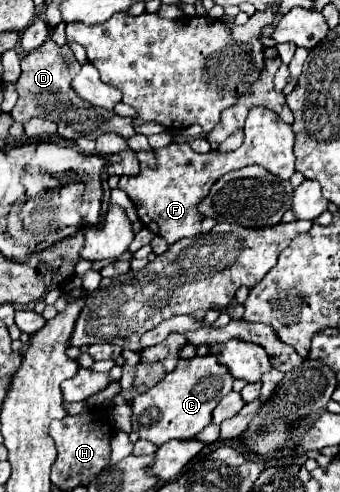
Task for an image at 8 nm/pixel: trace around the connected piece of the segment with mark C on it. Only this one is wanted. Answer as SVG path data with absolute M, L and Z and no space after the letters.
M214 355L180 359L176 369L168 373L162 383L156 383L156 387L132 401L132 431L154 445L170 439L194 439L206 425L212 423L212 409L218 405L222 395L232 391L232 383L234 377L228 373L228 367L218 363Z

